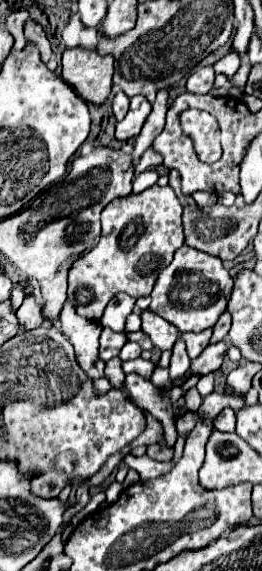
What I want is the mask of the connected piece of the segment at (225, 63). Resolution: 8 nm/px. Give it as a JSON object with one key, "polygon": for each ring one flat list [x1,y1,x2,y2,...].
{"polygon":[[230,52,230,54,226,54,224,58,220,58,212,68,214,68,216,74,222,72,222,74,226,74,228,78,232,78,232,76,236,74,238,66,240,66,240,58,236,56,236,52]]}

